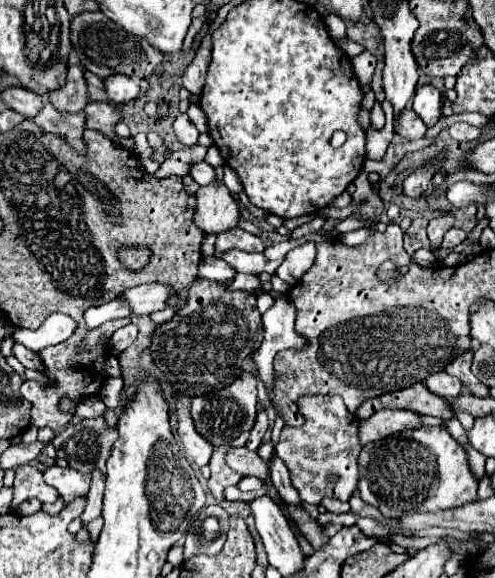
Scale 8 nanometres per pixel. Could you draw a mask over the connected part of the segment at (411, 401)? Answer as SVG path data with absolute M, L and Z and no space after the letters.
M415 383L415 387L401 389L399 393L387 393L383 397L365 401L355 415L359 419L367 419L373 411L379 411L379 409L409 409L419 415L433 415L439 419L453 417L451 409L447 409L447 399L435 397L423 383Z

